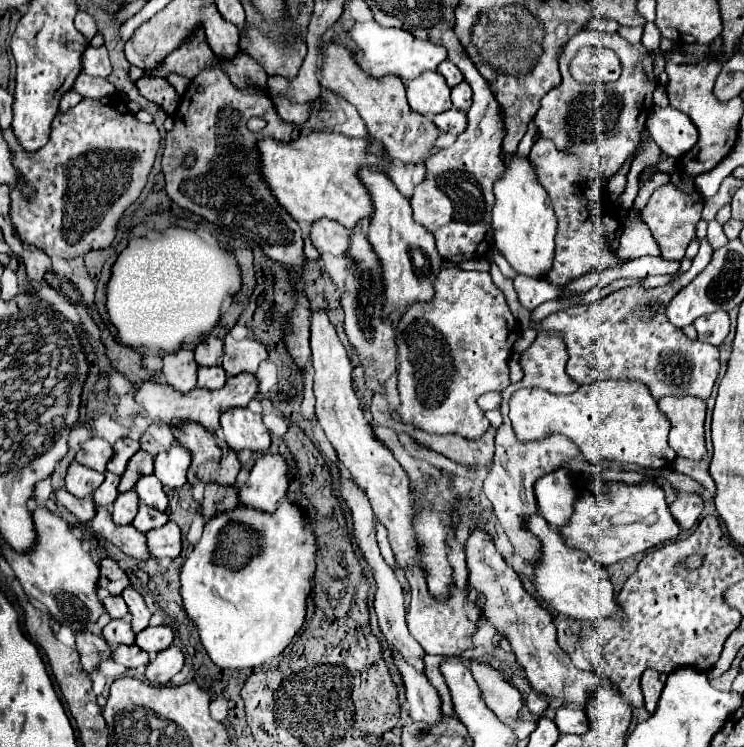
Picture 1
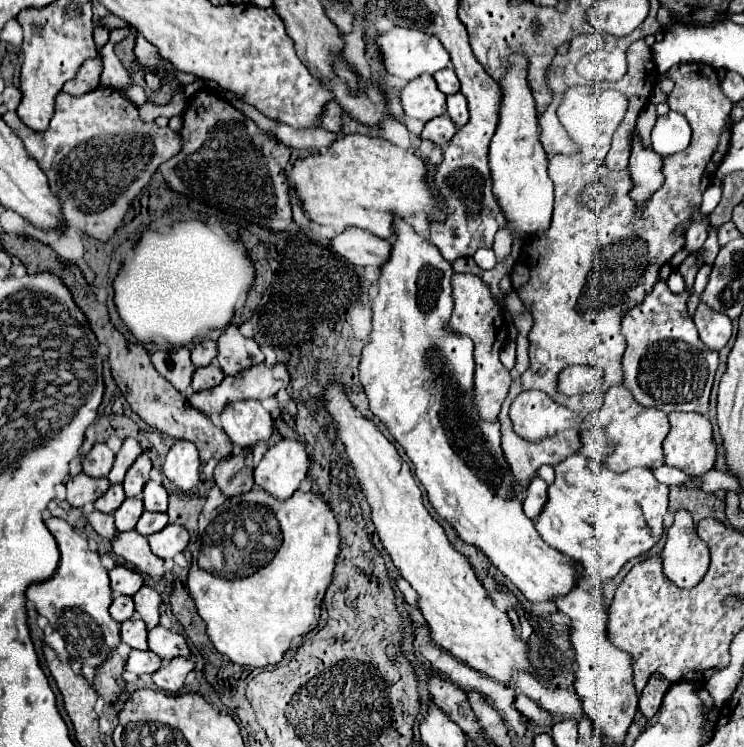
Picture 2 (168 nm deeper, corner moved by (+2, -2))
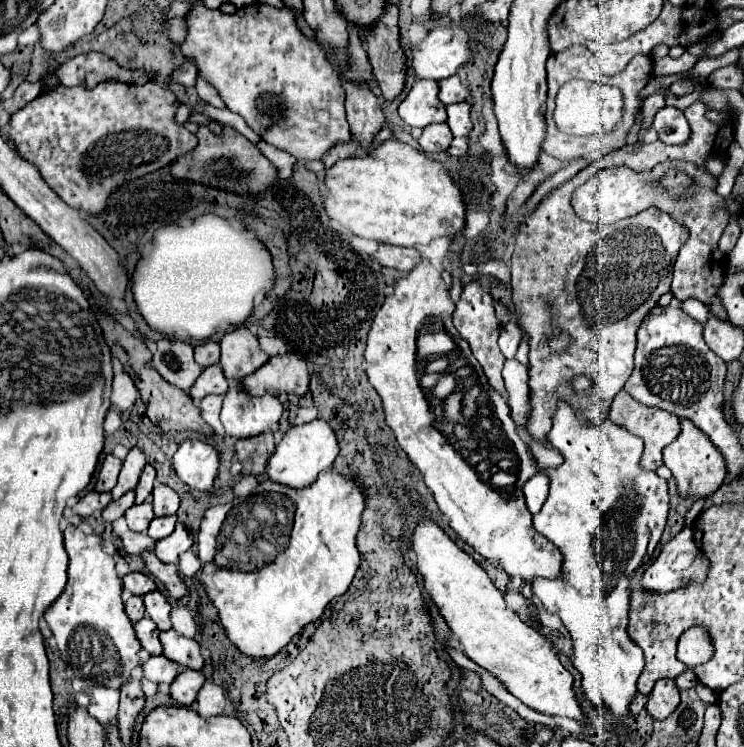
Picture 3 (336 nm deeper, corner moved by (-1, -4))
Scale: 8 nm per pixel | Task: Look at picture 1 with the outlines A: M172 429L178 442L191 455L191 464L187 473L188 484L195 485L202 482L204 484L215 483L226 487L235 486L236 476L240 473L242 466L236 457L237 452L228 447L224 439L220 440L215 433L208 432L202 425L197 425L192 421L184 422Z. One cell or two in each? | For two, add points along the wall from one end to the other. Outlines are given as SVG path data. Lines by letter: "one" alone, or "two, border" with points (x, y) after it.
A: one

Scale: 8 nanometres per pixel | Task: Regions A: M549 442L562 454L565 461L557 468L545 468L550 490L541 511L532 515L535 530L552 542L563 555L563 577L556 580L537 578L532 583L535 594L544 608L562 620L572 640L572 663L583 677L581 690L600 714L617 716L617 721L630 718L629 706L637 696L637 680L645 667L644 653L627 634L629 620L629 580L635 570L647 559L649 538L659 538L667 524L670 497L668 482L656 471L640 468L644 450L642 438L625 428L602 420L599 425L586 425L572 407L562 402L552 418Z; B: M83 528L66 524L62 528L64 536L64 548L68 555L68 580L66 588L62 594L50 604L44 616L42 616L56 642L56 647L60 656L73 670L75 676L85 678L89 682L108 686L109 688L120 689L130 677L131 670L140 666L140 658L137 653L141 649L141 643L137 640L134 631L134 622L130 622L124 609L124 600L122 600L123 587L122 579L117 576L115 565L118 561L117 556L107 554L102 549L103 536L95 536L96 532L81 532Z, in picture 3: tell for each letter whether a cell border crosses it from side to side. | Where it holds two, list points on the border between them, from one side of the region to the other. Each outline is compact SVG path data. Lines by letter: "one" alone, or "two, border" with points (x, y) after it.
A: one
B: one

